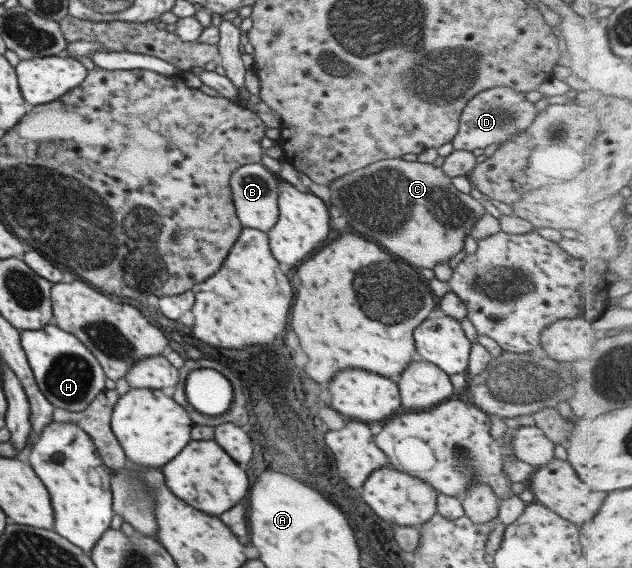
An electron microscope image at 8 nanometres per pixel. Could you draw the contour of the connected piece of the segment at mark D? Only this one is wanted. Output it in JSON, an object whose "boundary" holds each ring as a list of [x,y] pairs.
{"boundary":[[[501,85],[482,90],[471,97],[462,108],[458,119],[457,133],[450,143],[456,151],[483,149],[489,144],[500,145],[509,140],[511,136],[522,133],[529,127],[536,114],[533,103],[527,102],[523,91]]]}

